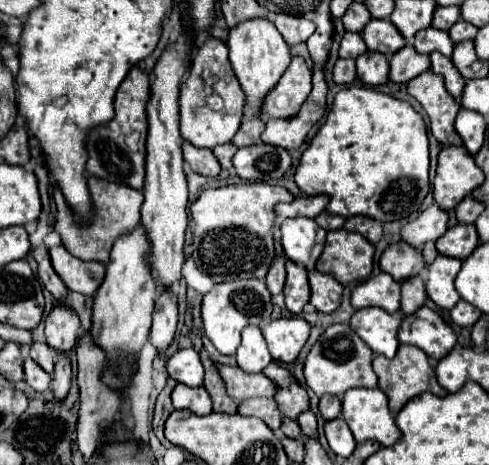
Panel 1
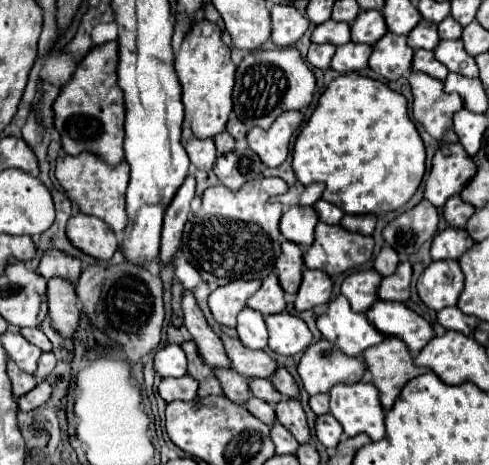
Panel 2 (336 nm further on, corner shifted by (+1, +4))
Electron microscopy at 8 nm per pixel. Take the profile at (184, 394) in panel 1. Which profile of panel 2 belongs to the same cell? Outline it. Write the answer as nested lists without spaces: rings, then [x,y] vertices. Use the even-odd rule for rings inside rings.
[[[184,375],[180,379],[166,377],[166,379],[162,379],[162,383],[158,387],[158,393],[166,403],[176,401],[176,399],[192,401],[192,399],[196,399],[196,391],[198,391],[198,383],[190,375]]]

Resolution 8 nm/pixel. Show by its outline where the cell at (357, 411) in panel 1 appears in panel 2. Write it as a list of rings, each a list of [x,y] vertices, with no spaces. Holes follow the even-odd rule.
[[[372,383],[334,385],[330,389],[330,413],[340,421],[346,435],[366,433],[372,441],[380,441],[384,429],[384,409]]]

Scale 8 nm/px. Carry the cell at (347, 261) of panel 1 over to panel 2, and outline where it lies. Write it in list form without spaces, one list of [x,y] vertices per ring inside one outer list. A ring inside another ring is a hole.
[[[318,223],[316,225],[316,241],[304,253],[304,265],[308,269],[314,269],[314,265],[324,265],[324,269],[320,269],[320,271],[326,271],[330,277],[334,277],[334,275],[342,275],[350,269],[362,267],[366,261],[370,261],[372,249],[374,249],[374,239],[372,237],[364,237],[360,233],[344,231],[344,227],[340,227],[340,225]]]

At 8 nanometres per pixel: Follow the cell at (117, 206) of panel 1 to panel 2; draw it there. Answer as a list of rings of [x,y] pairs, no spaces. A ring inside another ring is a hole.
[[[86,151],[70,157],[70,155],[60,155],[56,159],[56,179],[66,191],[68,199],[78,205],[80,213],[84,215],[94,215],[100,217],[110,225],[114,233],[122,233],[124,223],[126,223],[126,213],[124,213],[124,191],[130,181],[130,167],[128,163],[120,163],[116,167],[110,167],[102,159],[96,159],[96,155],[88,155]]]

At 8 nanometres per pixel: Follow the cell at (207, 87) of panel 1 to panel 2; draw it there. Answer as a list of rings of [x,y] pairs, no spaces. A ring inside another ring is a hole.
[[[202,19],[184,37],[180,51],[174,59],[174,69],[182,85],[182,103],[186,123],[196,137],[216,137],[226,129],[232,113],[232,89],[236,65],[230,61],[230,47],[220,41],[220,27]]]

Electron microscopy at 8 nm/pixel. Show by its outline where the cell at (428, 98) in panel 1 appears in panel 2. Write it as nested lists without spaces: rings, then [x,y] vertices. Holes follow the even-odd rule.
[[[420,71],[410,73],[410,87],[414,95],[414,119],[422,123],[434,139],[456,143],[458,139],[452,129],[452,115],[462,109],[460,95],[444,93],[442,81]]]

